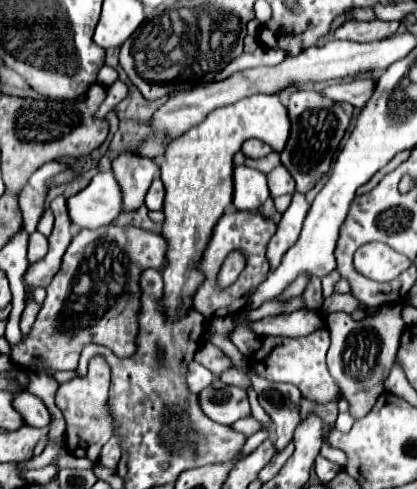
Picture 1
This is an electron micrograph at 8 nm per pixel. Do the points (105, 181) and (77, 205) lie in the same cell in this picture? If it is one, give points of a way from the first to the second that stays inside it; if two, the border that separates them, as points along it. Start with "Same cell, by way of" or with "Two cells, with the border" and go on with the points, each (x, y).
Same cell, by way of (91, 192)

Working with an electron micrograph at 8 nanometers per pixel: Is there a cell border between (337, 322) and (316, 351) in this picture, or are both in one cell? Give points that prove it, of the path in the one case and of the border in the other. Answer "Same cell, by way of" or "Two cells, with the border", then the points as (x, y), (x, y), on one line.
Two cells, with the border (327, 330), (329, 331), (331, 344), (326, 360), (328, 370), (339, 388), (339, 399)

